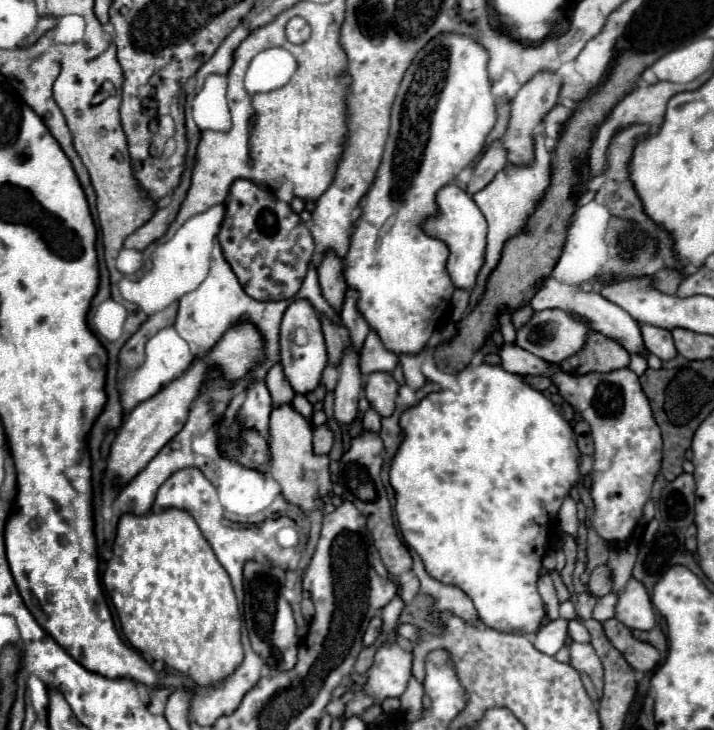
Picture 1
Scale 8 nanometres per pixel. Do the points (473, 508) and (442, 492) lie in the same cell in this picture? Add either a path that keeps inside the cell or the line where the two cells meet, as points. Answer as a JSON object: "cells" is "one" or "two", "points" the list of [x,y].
{"cells":"one","points":[[461,493]]}

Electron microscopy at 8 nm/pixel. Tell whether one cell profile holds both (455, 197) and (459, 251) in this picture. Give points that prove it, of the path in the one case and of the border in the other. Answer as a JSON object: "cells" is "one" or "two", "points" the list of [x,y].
{"cells":"one","points":[[465,221]]}

